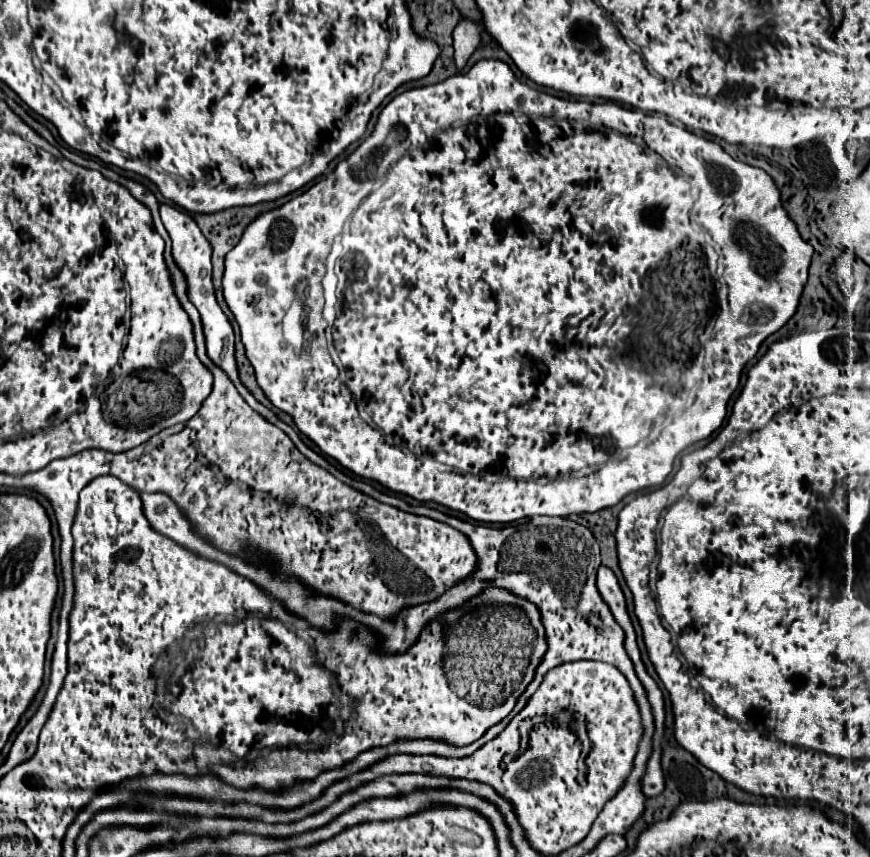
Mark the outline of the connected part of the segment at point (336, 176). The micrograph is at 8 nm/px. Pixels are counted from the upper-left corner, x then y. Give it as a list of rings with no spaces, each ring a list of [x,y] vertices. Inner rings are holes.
[[[479,60],[467,74],[457,74],[439,84],[413,88],[395,96],[381,110],[371,136],[365,138],[351,156],[341,160],[329,176],[281,208],[257,216],[245,228],[239,244],[225,256],[223,296],[239,324],[241,342],[255,368],[257,384],[271,404],[287,412],[297,428],[313,440],[323,454],[335,458],[357,476],[379,482],[387,490],[411,496],[419,502],[437,502],[477,522],[507,524],[531,516],[567,518],[579,512],[597,512],[615,506],[627,494],[669,484],[673,480],[673,476],[668,479],[673,466],[678,466],[678,472],[681,468],[681,456],[703,448],[697,446],[698,442],[709,438],[723,424],[727,402],[739,386],[743,366],[757,354],[761,342],[785,326],[795,314],[807,282],[811,254],[813,246],[799,236],[781,204],[775,182],[765,170],[731,158],[719,144],[695,136],[687,128],[667,122],[663,116],[627,110],[613,102],[591,104],[557,98],[519,82],[501,60]],[[627,136],[641,136],[649,150],[643,150]],[[347,218],[349,232],[343,234],[341,254],[345,288],[341,292],[343,310],[339,316],[336,312],[337,277],[332,264],[326,266],[322,282],[325,298],[322,315],[329,324],[326,330],[329,352],[325,348],[325,322],[311,318],[315,314],[313,306],[307,308],[307,346],[295,352],[283,338],[281,320],[291,306],[295,284],[303,282],[303,278],[305,282],[319,284],[313,276],[323,276],[323,258],[329,254],[333,238],[341,234]],[[707,246],[723,252],[721,257],[725,258],[725,270],[717,270],[718,292],[707,262]],[[705,336],[713,337],[703,344]],[[701,348],[706,352],[703,372],[694,374]],[[613,352],[621,358],[613,358]]]

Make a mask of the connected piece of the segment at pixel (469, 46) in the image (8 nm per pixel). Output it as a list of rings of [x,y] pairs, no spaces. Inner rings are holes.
[[[461,18],[461,22],[453,30],[452,37],[455,48],[454,61],[457,68],[462,69],[481,42],[481,28],[477,22]]]

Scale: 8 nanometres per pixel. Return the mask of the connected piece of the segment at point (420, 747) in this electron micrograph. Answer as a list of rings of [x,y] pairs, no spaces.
[[[405,740],[405,744],[391,744],[393,752],[401,752],[401,754],[441,754],[443,758],[453,758],[453,750],[457,752],[457,748],[449,748],[447,744],[437,744],[435,740]]]

